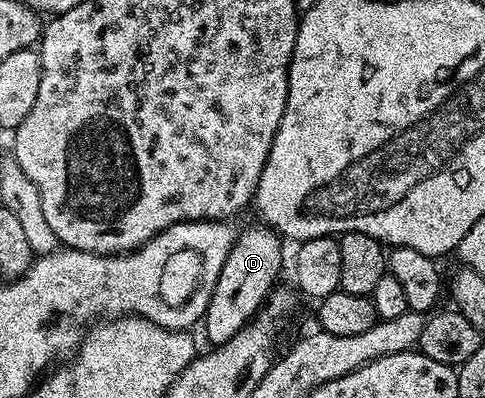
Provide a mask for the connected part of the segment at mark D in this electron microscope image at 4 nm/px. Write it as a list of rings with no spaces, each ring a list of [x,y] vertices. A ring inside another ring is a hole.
[[[260,228],[261,230],[249,230],[242,233],[234,242],[233,248],[227,258],[227,264],[223,266],[223,272],[219,274],[219,280],[215,284],[215,292],[209,301],[209,307],[203,319],[205,334],[213,341],[213,344],[227,342],[234,338],[243,327],[249,325],[257,317],[257,311],[265,305],[265,299],[278,285],[277,277],[281,274],[281,245],[282,239],[276,230],[272,228]]]

